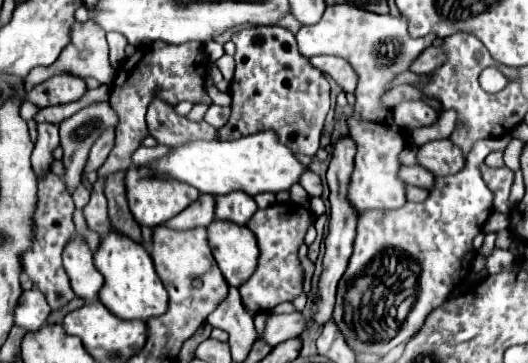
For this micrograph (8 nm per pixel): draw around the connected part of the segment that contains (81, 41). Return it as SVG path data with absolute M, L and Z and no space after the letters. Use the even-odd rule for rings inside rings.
M89 18L85 24L79 24L79 22L73 24L71 42L63 48L63 52L59 54L59 58L51 66L45 66L45 68L37 66L27 74L27 78L23 80L25 82L25 92L31 92L35 86L39 86L41 82L49 80L51 76L57 76L57 74L71 74L71 76L79 76L79 78L89 78L91 76L91 78L99 80L101 84L111 84L113 82L115 70L109 64L109 48L107 48L107 40L105 40L105 30L101 26L97 26L93 22L93 18Z

